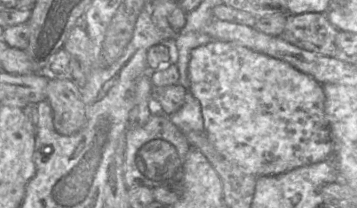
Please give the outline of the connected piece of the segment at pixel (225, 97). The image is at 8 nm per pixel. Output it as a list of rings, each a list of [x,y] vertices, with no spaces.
[[[212,40],[190,52],[188,78],[188,92],[200,103],[208,140],[224,158],[246,173],[256,177],[277,175],[333,157],[333,139],[324,109],[323,87],[289,63],[234,42]]]

